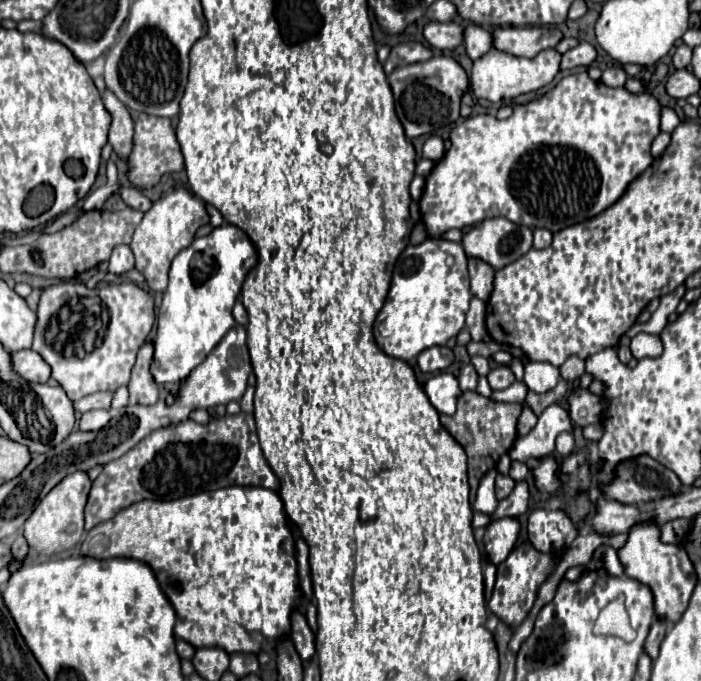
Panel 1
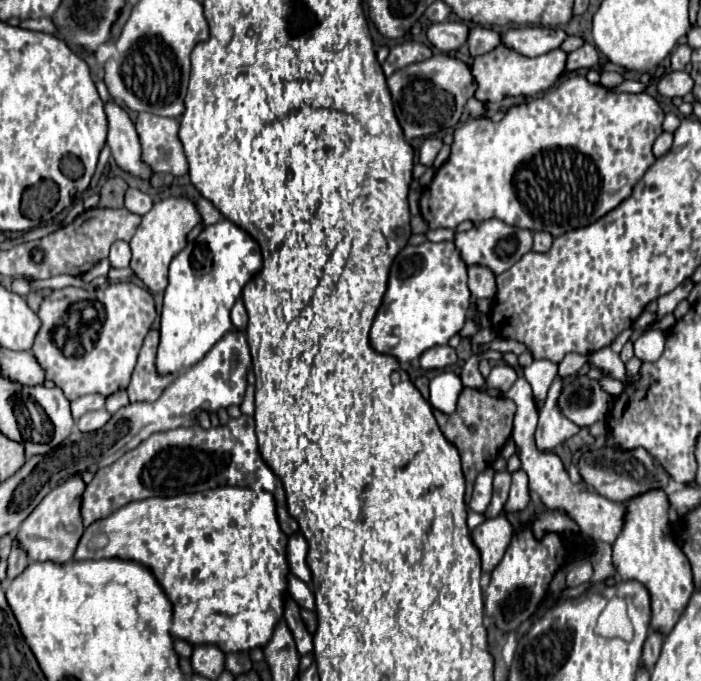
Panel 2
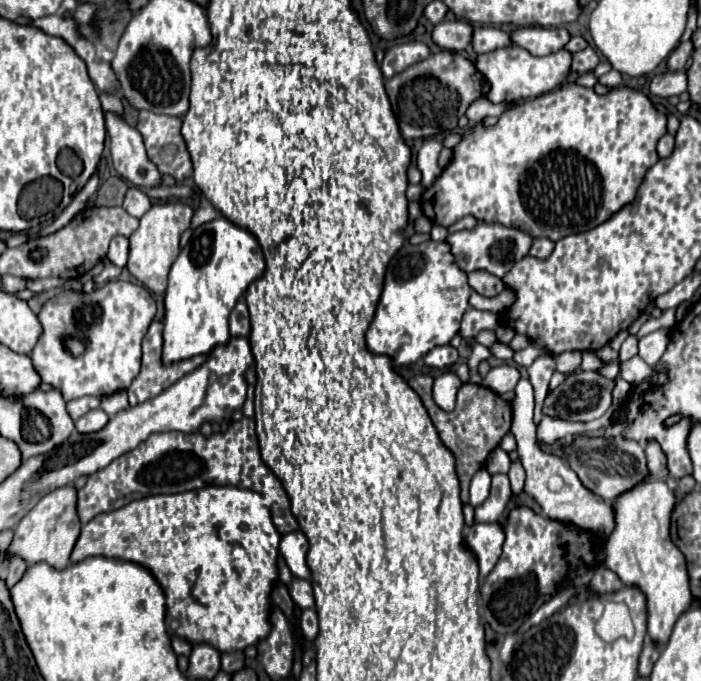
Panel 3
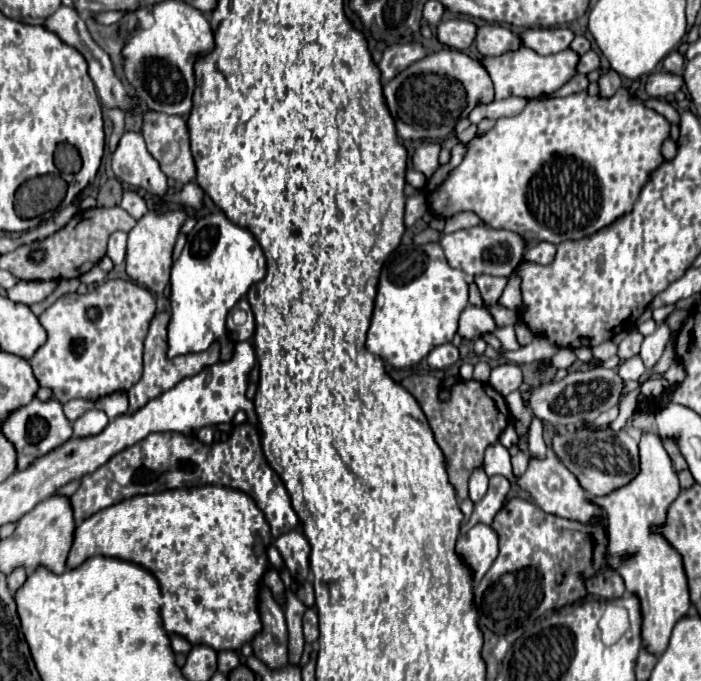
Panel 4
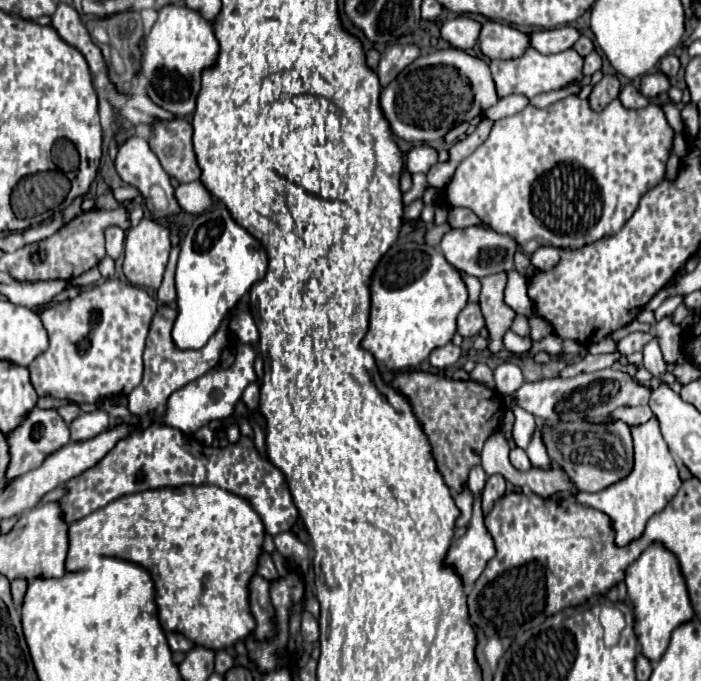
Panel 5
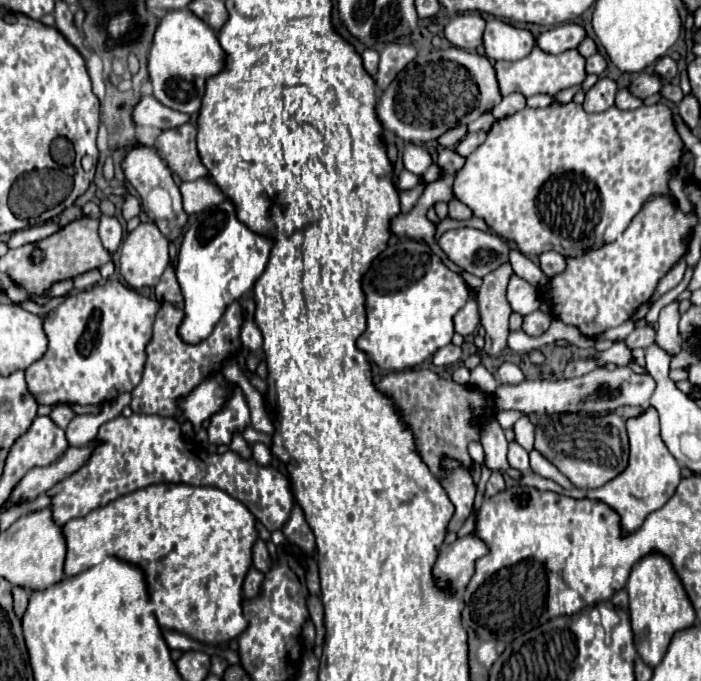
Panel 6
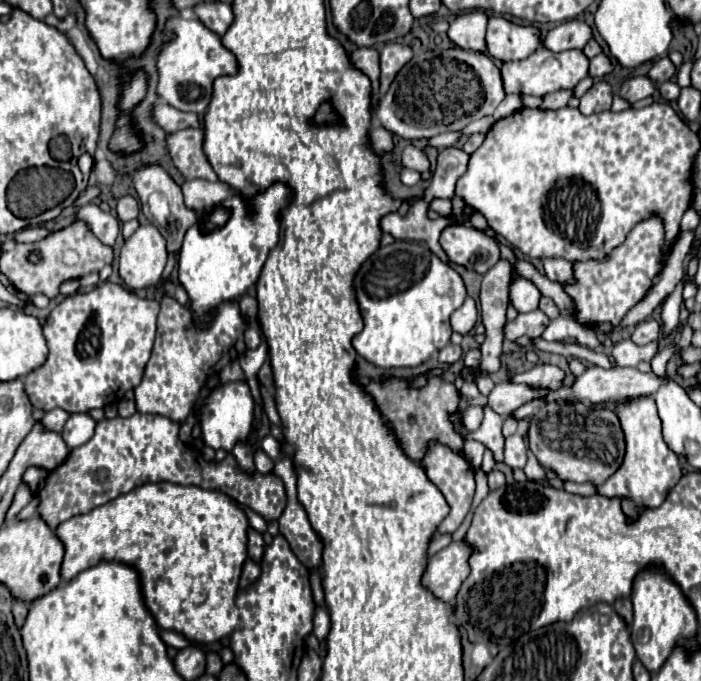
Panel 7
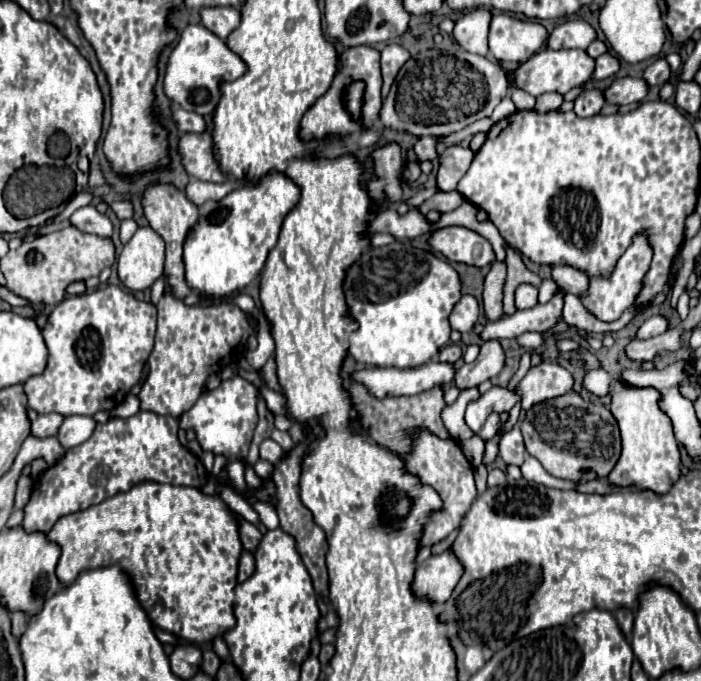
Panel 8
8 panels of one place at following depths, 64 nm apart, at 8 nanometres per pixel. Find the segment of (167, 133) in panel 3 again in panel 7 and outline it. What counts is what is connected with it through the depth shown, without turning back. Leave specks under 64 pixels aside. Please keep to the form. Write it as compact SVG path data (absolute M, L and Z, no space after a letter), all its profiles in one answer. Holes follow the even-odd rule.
M186 128L186 130L170 134L168 152L174 160L174 166L184 174L186 180L202 178L202 180L218 182L218 176L212 170L202 144L204 144L204 130Z

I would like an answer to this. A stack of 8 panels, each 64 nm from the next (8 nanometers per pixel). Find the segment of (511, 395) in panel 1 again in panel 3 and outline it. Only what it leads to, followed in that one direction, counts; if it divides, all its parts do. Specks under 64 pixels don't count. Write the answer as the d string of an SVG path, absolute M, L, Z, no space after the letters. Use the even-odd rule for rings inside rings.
M520 380L516 386L516 400L514 400L514 418L512 418L512 432L516 436L518 442L518 454L520 460L524 462L526 468L526 482L524 482L524 492L528 492L544 510L544 514L548 518L554 520L564 520L564 522L572 522L584 530L590 530L598 536L604 534L604 538L610 536L612 532L612 524L614 524L614 516L612 516L612 506L600 498L596 498L592 492L588 492L588 488L582 486L582 482L578 480L576 472L572 472L566 462L560 456L542 452L538 448L538 444L534 442L536 436L536 426L532 422L532 412L534 412L534 390L530 380Z

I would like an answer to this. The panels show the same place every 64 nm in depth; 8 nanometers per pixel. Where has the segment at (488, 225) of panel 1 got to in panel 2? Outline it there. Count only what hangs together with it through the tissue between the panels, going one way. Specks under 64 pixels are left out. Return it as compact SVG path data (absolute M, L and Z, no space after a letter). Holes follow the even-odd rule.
M492 218L492 220L486 220L486 222L478 222L468 232L456 232L454 244L456 244L456 250L460 252L460 258L464 260L466 266L478 264L478 266L490 268L494 274L502 274L512 264L516 264L526 252L532 250L532 232L508 226L502 220Z

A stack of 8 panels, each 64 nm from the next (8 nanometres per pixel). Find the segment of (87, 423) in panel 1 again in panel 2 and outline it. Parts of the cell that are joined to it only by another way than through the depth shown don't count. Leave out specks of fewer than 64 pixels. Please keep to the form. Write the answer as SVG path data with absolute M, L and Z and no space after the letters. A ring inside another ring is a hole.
M94 410L94 412L84 414L78 420L78 428L80 428L80 432L94 432L94 430L102 428L108 420L110 420L110 414L106 410Z

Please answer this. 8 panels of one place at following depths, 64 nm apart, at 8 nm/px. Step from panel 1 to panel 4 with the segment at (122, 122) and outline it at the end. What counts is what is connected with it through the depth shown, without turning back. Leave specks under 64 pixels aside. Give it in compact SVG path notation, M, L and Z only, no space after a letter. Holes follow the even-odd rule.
M124 132L112 154L112 170L116 178L128 186L160 196L168 192L166 174L160 170L158 160L148 152L140 132Z

